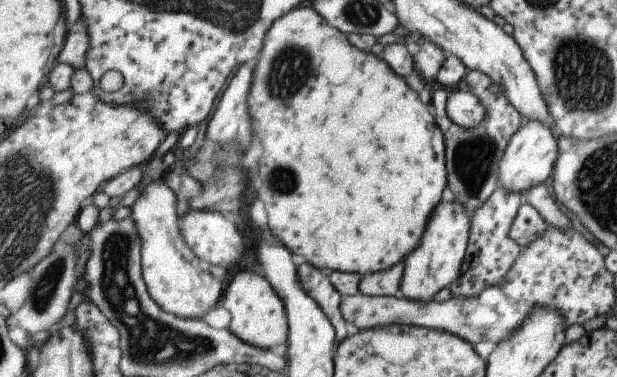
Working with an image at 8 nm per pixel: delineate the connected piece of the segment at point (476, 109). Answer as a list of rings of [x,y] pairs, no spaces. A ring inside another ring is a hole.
[[[463,86],[450,90],[447,115],[463,129],[473,128],[483,121],[483,107],[479,97]]]

